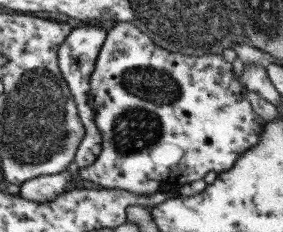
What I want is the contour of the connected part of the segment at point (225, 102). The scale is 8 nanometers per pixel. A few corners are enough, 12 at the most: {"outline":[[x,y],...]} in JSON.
{"outline":[[131,22],[89,79],[95,163],[20,184],[167,193],[228,171],[266,121],[222,54]]}

